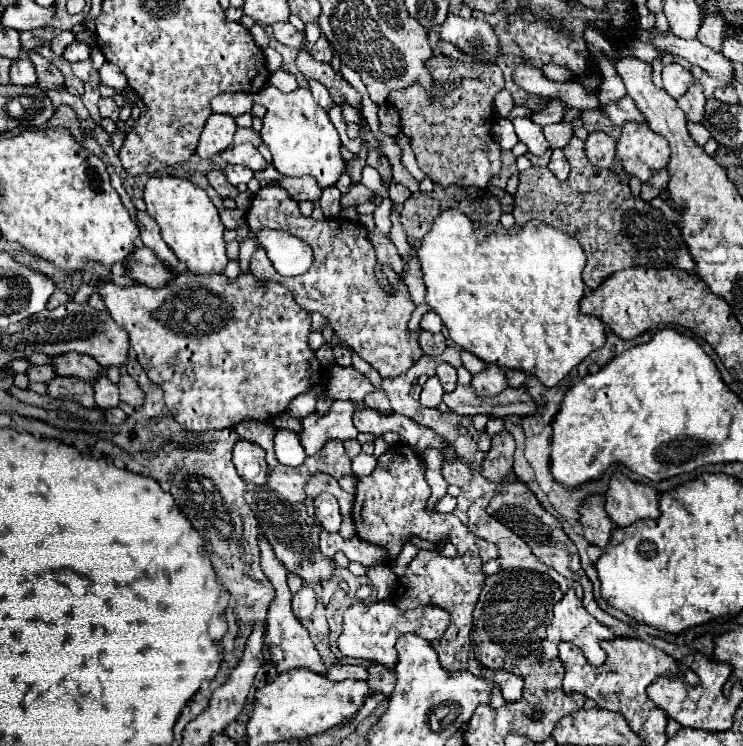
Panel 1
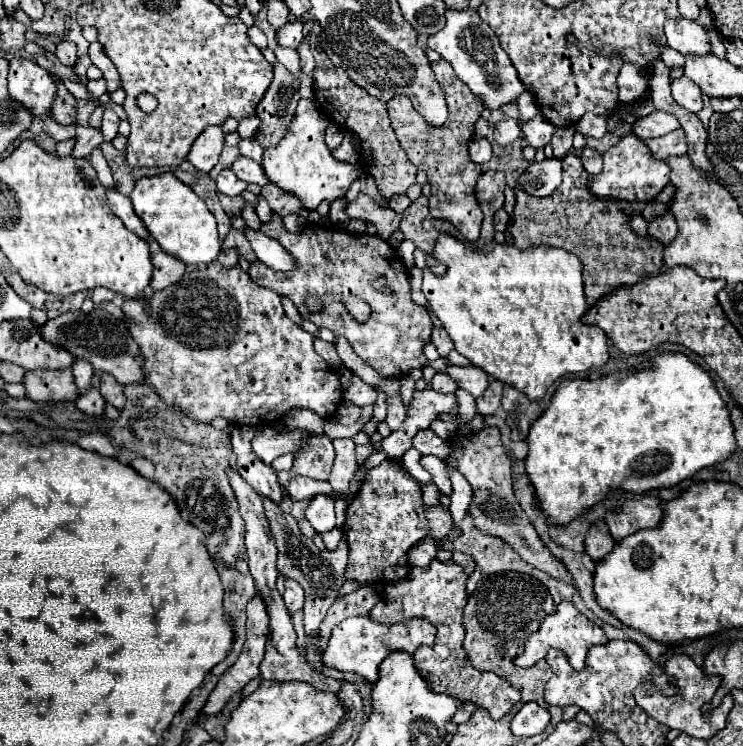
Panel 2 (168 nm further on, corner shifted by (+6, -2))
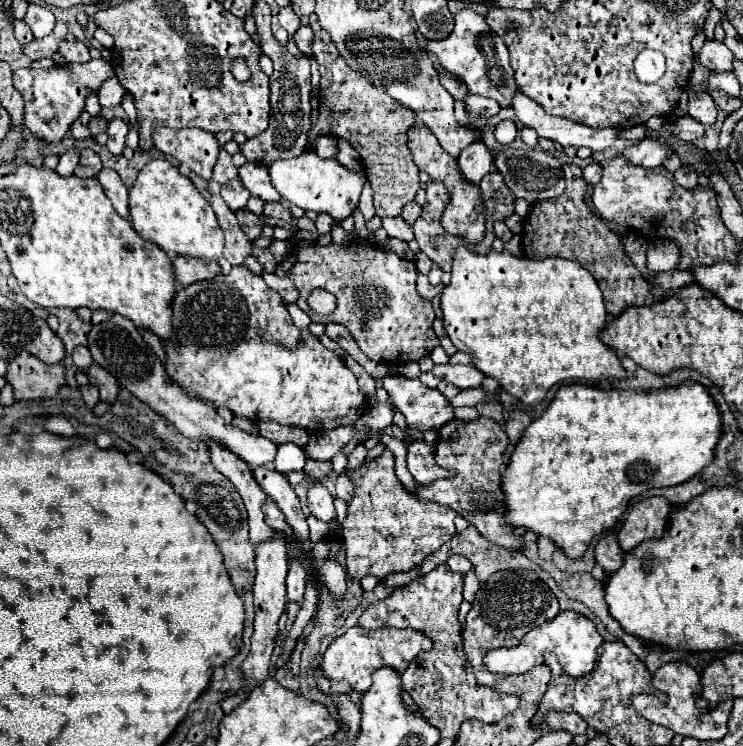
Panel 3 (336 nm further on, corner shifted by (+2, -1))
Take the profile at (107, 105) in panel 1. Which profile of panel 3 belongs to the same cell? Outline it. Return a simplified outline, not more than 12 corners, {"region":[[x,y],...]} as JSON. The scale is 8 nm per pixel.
{"region":[[115,117],[107,127],[107,149],[121,155],[129,127]]}

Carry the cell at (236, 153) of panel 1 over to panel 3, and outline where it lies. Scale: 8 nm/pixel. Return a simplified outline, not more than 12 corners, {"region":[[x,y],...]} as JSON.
{"region":[[263,163],[239,167],[239,179],[251,195],[281,201]]}

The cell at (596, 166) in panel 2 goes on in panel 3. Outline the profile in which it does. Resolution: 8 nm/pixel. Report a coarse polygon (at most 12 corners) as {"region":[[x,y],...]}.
{"region":[[589,163],[583,169],[587,183],[595,185],[601,181],[603,167],[599,163]]}

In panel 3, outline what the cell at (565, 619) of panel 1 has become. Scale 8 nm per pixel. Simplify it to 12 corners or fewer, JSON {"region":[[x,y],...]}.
{"region":[[561,611],[517,647],[489,651],[493,673],[527,673],[553,651],[571,677],[603,645],[593,621]]}

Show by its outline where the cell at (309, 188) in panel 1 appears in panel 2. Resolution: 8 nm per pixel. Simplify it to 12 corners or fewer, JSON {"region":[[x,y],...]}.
{"region":[[267,184],[261,196],[271,212],[297,214],[301,204],[295,196],[283,194],[275,184]]}

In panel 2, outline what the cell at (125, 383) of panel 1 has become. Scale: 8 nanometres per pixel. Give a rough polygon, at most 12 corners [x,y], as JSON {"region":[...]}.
{"region":[[101,374],[101,396],[117,410],[125,406],[121,384]]}

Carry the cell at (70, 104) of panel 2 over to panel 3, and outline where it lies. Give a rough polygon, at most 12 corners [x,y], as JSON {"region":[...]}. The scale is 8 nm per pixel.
{"region":[[81,111],[77,121],[73,121],[69,133],[75,139],[91,137],[87,129],[89,115]]}

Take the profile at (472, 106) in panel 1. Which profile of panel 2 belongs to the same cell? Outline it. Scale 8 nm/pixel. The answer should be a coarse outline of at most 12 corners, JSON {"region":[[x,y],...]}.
{"region":[[449,62],[433,64],[449,118],[429,126],[405,96],[391,128],[427,174],[433,218],[469,242],[483,212],[467,144],[483,106]]}

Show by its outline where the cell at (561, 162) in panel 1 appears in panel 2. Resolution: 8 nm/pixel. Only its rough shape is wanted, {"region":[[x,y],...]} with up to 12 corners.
{"region":[[557,158],[531,162],[523,190],[545,198],[561,184]]}

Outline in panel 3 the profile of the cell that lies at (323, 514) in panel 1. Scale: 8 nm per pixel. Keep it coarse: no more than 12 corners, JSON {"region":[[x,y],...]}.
{"region":[[315,483],[307,493],[311,515],[335,519],[333,495]]}

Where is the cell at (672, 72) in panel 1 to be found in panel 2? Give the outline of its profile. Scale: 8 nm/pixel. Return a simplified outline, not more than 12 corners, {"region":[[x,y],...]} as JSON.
{"region":[[681,76],[671,92],[679,106],[699,114],[703,94],[697,84]]}

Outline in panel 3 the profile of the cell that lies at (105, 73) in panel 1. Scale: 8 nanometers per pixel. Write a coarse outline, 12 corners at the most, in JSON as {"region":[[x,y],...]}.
{"region":[[105,59],[17,69],[25,127],[63,139],[87,91],[115,73]]}

